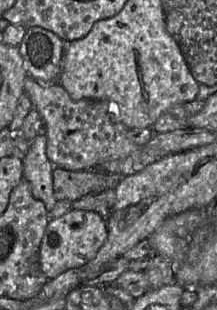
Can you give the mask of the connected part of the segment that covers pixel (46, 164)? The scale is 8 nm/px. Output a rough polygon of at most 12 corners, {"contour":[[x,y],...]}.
{"contour":[[45,135],[29,142],[23,178],[47,212],[53,193],[54,165],[46,155]]}

